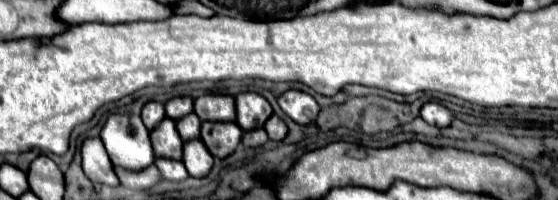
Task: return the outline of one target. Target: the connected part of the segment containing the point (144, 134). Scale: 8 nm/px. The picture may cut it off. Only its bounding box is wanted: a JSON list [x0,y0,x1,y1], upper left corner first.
[100,114,154,170]

